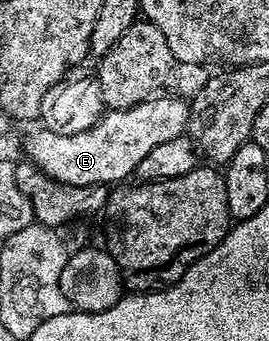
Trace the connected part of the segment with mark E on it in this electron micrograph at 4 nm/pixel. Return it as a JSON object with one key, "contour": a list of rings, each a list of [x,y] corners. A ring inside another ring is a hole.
{"contour":[[[166,97],[149,98],[123,110],[107,109],[98,123],[84,132],[57,135],[56,132],[38,128],[35,134],[26,138],[25,157],[47,178],[63,182],[65,186],[106,188],[111,184],[125,183],[129,179],[126,177],[137,171],[140,160],[144,160],[152,148],[187,133],[190,114],[187,99]]]}

